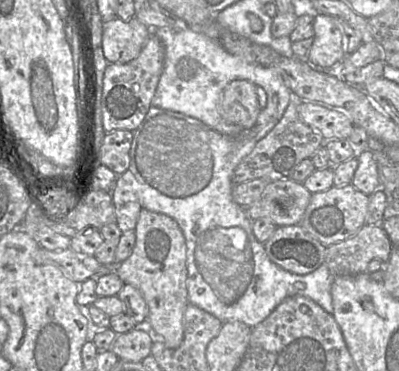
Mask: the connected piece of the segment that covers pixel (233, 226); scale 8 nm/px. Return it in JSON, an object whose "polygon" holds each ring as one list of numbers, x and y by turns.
{"polygon":[[151,106,142,123,136,130,133,131,133,140,129,151,130,162,127,170,129,170,134,175,138,184,137,196,142,207,173,218,178,223,184,234,186,242,187,265,186,287,189,303,204,309,205,311,217,317,222,322,239,321,246,324,250,328,257,326,264,319,266,319,280,303,295,295,301,295,310,298,319,306,321,306,325,311,331,313,331,287,336,275,333,274,324,264,317,268,315,271,305,275,294,274,278,267,268,258,263,243,259,242,254,236,251,228,252,220,247,216,245,209,239,206,233,199,233,188,235,186,233,182,233,175,235,169,244,159,244,157,252,151,255,141,256,137,248,137,243,139,230,138,215,131,198,119,187,116,180,112]]}

